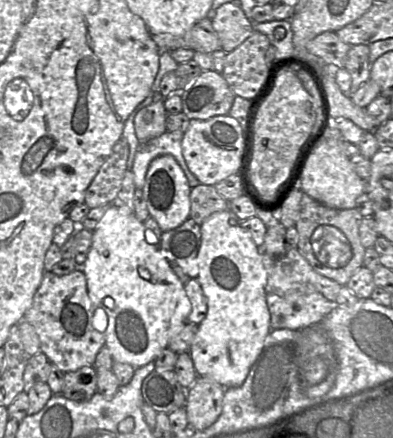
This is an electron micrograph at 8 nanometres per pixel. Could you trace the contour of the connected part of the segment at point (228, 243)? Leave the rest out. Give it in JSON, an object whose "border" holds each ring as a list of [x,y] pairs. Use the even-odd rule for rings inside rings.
{"border":[[[231,210],[215,212],[202,223],[201,243],[199,249],[199,275],[197,280],[201,285],[203,293],[207,300],[207,315],[204,320],[198,325],[198,330],[189,348],[189,353],[198,375],[209,377],[224,388],[238,387],[243,384],[252,365],[255,363],[258,356],[262,352],[267,336],[270,334],[270,331],[273,330],[271,327],[270,312],[266,302],[267,270],[263,265],[263,254],[269,255],[270,257],[274,258],[280,258],[286,253],[287,248],[288,246],[286,242],[286,228],[281,223],[267,228],[264,243],[262,246],[259,247],[253,241],[250,232],[242,227],[242,221]]]}

